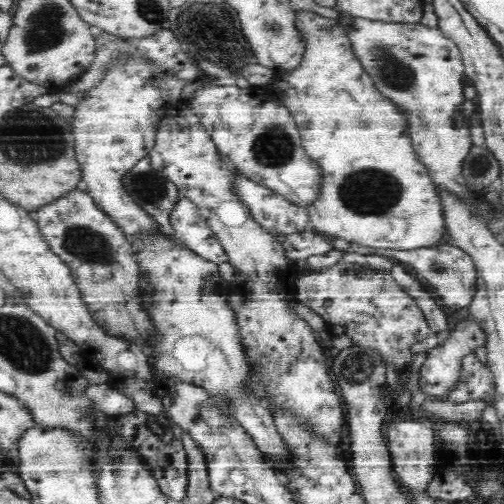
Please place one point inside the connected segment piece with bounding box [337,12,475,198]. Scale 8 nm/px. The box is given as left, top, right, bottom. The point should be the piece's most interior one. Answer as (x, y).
(416, 67)

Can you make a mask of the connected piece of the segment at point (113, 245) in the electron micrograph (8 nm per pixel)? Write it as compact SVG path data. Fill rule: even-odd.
M77 185L60 198L40 206L32 215L50 248L70 268L81 300L88 307L93 320L112 335L139 343L146 339L145 333L149 328L145 307L140 304L138 296L139 269L125 230L90 196L83 185ZM82 262L92 266L94 276L76 276ZM110 310L114 316L106 314Z

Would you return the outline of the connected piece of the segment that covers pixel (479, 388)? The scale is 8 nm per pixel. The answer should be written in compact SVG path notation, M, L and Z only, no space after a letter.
M474 352L462 359L460 378L454 386L447 388L444 399L454 403L482 400L488 407L494 407L494 396L496 387L493 372Z

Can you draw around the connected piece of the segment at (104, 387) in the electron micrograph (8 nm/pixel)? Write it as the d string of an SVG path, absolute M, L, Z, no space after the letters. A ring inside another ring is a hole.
M108 382L87 385L88 397L106 414L117 416L130 414L137 408L134 398L109 385Z

